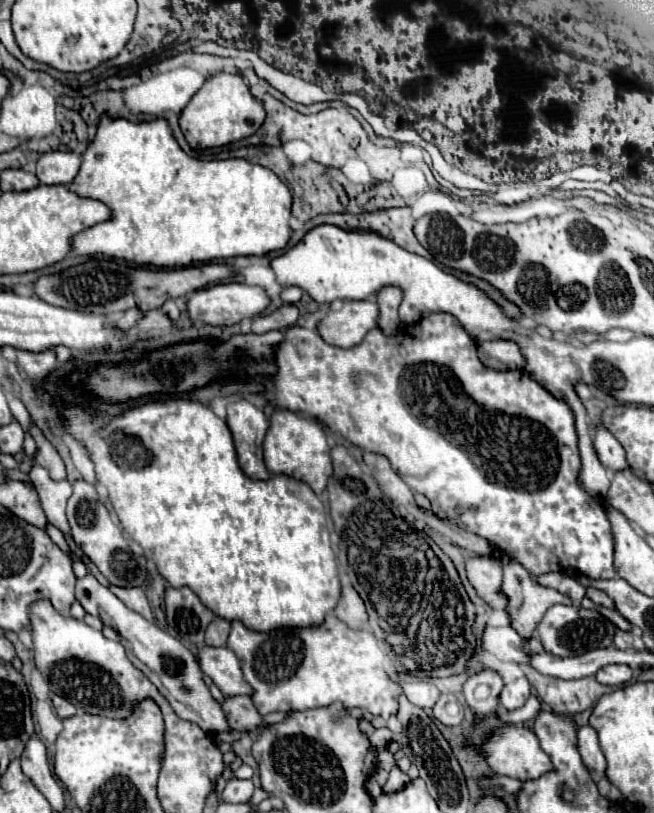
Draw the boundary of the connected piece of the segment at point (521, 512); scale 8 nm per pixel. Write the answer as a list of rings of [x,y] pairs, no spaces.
[[[429,313],[425,315],[419,323],[403,327],[397,335],[385,337],[381,329],[371,329],[365,339],[351,347],[351,349],[341,349],[325,343],[317,331],[309,331],[303,327],[289,327],[285,333],[283,343],[275,347],[275,361],[277,361],[277,373],[269,377],[269,387],[265,389],[265,399],[271,407],[279,405],[283,409],[289,409],[293,413],[301,411],[309,419],[319,419],[325,423],[333,433],[339,433],[345,437],[349,443],[359,447],[361,451],[371,451],[379,453],[389,459],[391,467],[399,473],[399,477],[415,491],[425,495],[433,511],[439,517],[477,533],[479,537],[485,537],[493,547],[499,551],[511,555],[517,563],[521,563],[531,575],[539,577],[543,573],[551,571],[563,571],[563,573],[581,573],[591,579],[613,579],[615,577],[615,567],[613,567],[613,535],[611,535],[611,525],[605,515],[605,505],[601,499],[591,497],[581,485],[579,485],[579,471],[581,471],[581,459],[579,459],[579,449],[577,449],[577,431],[575,431],[575,415],[571,407],[563,401],[553,397],[547,389],[543,389],[537,381],[533,381],[525,371],[495,371],[485,367],[479,357],[477,357],[477,345],[475,341],[463,331],[459,321],[453,315],[447,313]]]

